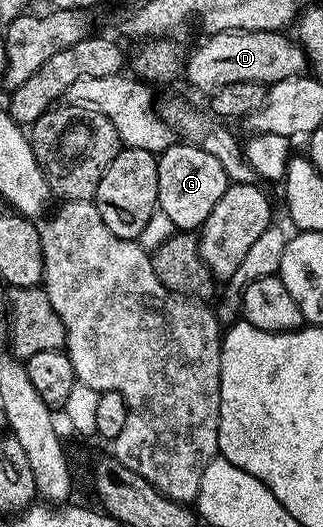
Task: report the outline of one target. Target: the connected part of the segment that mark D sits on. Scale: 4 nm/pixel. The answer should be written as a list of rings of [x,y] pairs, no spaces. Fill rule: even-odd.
[[[224,31],[218,35],[208,36],[197,47],[197,51],[188,52],[183,63],[184,78],[189,78],[189,83],[193,87],[198,87],[204,93],[212,93],[223,85],[235,85],[235,81],[255,81],[272,85],[284,79],[293,79],[296,75],[302,74],[306,70],[307,60],[300,50],[292,42],[285,40],[284,34],[276,31]]]

